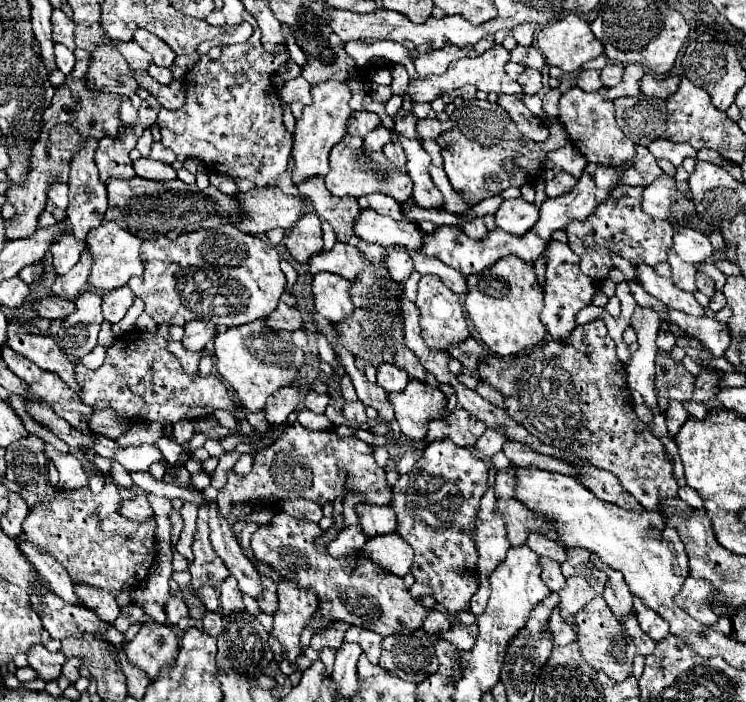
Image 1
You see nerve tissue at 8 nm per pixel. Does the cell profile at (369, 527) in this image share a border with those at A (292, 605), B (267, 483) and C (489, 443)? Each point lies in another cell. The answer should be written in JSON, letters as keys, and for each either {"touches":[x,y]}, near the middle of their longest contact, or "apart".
{"A":"apart","B":{"touches":[376,504]},"C":"apart"}

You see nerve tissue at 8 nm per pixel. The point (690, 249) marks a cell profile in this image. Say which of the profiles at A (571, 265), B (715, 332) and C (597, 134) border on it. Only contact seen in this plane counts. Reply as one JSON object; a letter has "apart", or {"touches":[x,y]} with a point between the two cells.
{"A":"apart","B":"apart","C":"apart"}

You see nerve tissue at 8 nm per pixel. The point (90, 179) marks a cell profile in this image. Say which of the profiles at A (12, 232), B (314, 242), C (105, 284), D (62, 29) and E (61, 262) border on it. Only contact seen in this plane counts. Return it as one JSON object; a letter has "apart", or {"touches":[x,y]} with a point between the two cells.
{"A":{"touches":[76,155]},"B":"apart","C":{"touches":[91,229]},"D":"apart","E":{"touches":[75,235]}}

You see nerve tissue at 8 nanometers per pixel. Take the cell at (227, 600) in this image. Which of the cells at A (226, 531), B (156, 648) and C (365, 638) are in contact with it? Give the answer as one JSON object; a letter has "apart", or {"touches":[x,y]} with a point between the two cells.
{"A":{"touches":[236,582]},"B":"apart","C":"apart"}

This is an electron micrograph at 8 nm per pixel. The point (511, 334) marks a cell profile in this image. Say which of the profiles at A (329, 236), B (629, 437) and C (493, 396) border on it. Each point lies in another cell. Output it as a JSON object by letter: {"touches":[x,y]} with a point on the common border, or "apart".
{"A":"apart","B":{"touches":[519,353]},"C":"apart"}

